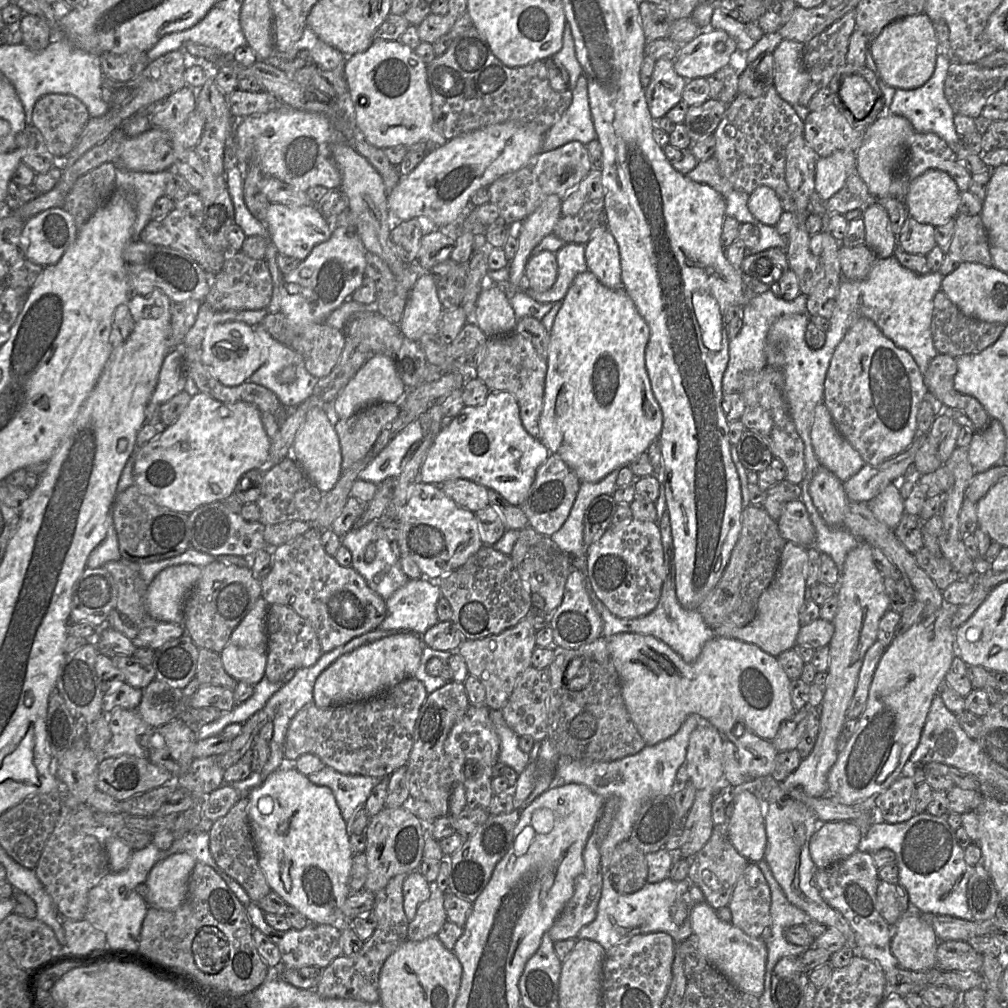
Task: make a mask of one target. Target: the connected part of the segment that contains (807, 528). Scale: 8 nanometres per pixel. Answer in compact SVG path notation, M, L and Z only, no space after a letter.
M801 499L788 502L776 522L786 541L804 547L814 546L815 528Z

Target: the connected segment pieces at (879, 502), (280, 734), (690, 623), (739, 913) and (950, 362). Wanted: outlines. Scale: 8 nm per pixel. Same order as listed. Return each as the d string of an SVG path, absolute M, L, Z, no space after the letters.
M898 483L889 484L868 504L874 516L892 530L906 513Z
M377 628L373 631L367 632L365 634L353 638L352 640L350 640L349 642L347 642L342 646L334 648L329 652L323 653L314 665L306 668L297 669L294 677L286 685L284 685L281 689L279 689L276 693L272 695L272 697L266 703L264 708L264 711L268 716L268 721L272 722L274 726L273 736L271 741L269 742L270 745L269 758L266 764L264 765L264 767L262 768L261 772L259 773L252 772L250 776L245 780L237 781L231 784L232 787L234 787L238 792L240 799L247 798L248 797L247 794L253 788L259 786L272 772L275 772L281 767L281 765L284 765L284 742L285 742L285 737L286 737L289 723L291 719L294 717L294 715L302 707L313 701L313 690L314 690L315 681L318 678L318 676L326 668L328 668L333 662L335 662L340 656L349 653L362 645L369 644L381 638L393 635L397 632L399 631L383 630Z
M668 508L664 511L662 519L658 523L661 534L661 541L664 551L665 578L662 585L661 595L656 608L649 614L633 619L619 618L612 614L606 606L597 598L592 590L591 583L587 579L587 569L578 569L585 576L585 588L590 596L592 604L603 621L602 636L611 637L619 633L636 633L651 635L663 641L675 651L686 663L693 663L700 655L704 644L715 635L703 620L698 610L691 610L682 607L679 603L675 590L675 562L673 536Z
M749 862L738 879L728 907L731 923L753 938L761 938L770 925L771 894L757 863Z
M938 353L930 361L923 379L928 391L943 404L945 409L958 409L965 412L976 430L984 430L991 418L976 398L962 394L954 388L956 373L956 358Z

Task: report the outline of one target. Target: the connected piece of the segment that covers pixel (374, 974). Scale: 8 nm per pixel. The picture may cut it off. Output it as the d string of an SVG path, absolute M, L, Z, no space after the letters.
M402 873L389 880L387 885L375 894L373 912L377 917L377 927L372 936L364 941L362 948L351 956L341 955L323 969L321 979L315 991L323 998L352 999L367 1003L380 1001L379 976L385 961L407 940L409 921L403 907L403 884L409 874Z

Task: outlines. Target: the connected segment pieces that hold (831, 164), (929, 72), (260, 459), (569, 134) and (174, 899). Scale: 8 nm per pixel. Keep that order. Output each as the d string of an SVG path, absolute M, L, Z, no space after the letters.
M838 150L827 157L818 157L815 172L815 191L828 201L844 186L848 176L857 171L856 152Z
M925 13L891 22L870 43L870 51L882 80L893 88L910 90L921 87L933 75L937 47L935 25Z
M206 393L192 396L179 418L155 439L138 447L134 466L135 484L158 505L190 514L198 507L221 502L234 493L244 473L270 464L271 440L261 419L261 411L248 402L224 403Z
M582 74L573 90L570 106L544 135L541 152L555 150L573 141L587 145L593 140L597 140L597 133L591 116L587 78Z
M176 853L150 871L146 885L149 891L149 907L174 910L185 900L191 873L196 859L188 853Z

